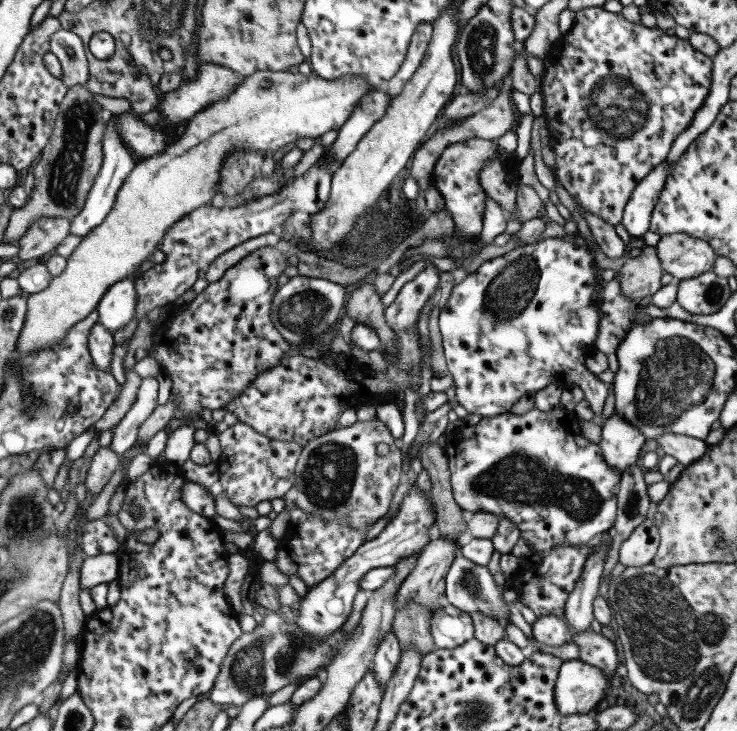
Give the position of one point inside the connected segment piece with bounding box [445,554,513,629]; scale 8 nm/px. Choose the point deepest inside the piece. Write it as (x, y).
(470, 588)

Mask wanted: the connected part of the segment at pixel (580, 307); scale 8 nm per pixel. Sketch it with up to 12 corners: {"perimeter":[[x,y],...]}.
{"perimeter":[[546,238],[480,264],[438,323],[456,398],[610,388],[592,248]]}

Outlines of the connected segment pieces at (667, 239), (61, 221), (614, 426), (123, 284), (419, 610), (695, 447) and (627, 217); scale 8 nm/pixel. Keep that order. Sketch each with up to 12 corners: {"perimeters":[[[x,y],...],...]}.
{"perimeters":[[[666,234],[655,246],[664,272],[681,281],[712,270],[709,242]],[[66,217],[28,226],[14,263],[43,261],[69,236]],[[616,412],[597,445],[621,475],[640,458],[645,436]],[[133,278],[108,286],[96,306],[98,320],[113,335],[136,316]],[[415,603],[398,609],[393,632],[401,651],[420,657],[437,649],[432,616]],[[666,433],[656,441],[686,467],[702,458],[705,440]],[[663,161],[634,187],[621,220],[633,239],[649,230],[675,164]]]}

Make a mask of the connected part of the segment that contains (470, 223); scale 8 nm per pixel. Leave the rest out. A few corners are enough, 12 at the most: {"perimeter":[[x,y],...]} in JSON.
{"perimeter":[[470,138],[448,146],[432,172],[456,239],[482,233],[479,175],[502,149]]}

